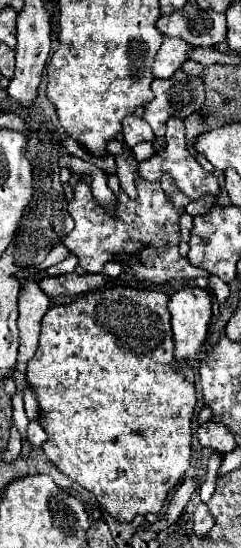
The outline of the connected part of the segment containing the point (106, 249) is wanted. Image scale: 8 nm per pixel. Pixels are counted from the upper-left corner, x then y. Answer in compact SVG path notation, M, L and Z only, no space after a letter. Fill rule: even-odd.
M137 173L135 187L139 193L137 199L131 199L121 191L115 209L107 211L93 199L89 177L83 177L75 185L75 195L69 203L69 213L75 221L75 229L63 239L63 245L71 249L71 253L79 259L79 265L87 273L103 273L103 265L107 261L113 261L127 267L125 275L141 283L151 283L155 287L165 287L175 279L209 277L206 270L191 265L177 251L179 217L185 213L185 209L179 209L173 205L173 201L169 201L159 181L147 183Z

